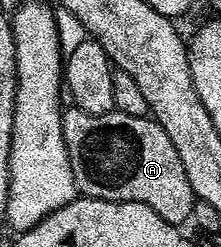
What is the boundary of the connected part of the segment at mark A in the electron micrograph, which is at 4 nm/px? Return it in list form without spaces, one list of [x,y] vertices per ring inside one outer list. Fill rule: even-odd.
[[[63,109],[62,134],[74,170],[77,189],[93,200],[142,202],[166,222],[183,225],[198,199],[186,178],[186,166],[170,142],[170,134],[148,116],[131,116],[115,110],[106,114],[86,114],[82,109]]]

